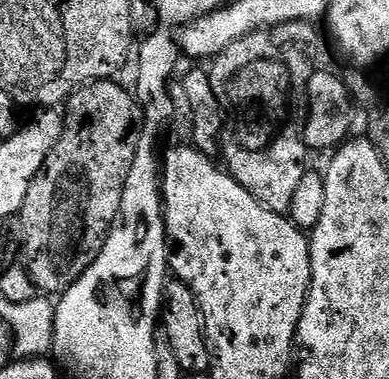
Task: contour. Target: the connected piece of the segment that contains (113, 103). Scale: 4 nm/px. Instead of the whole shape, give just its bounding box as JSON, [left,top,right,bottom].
[18,79,141,297]

